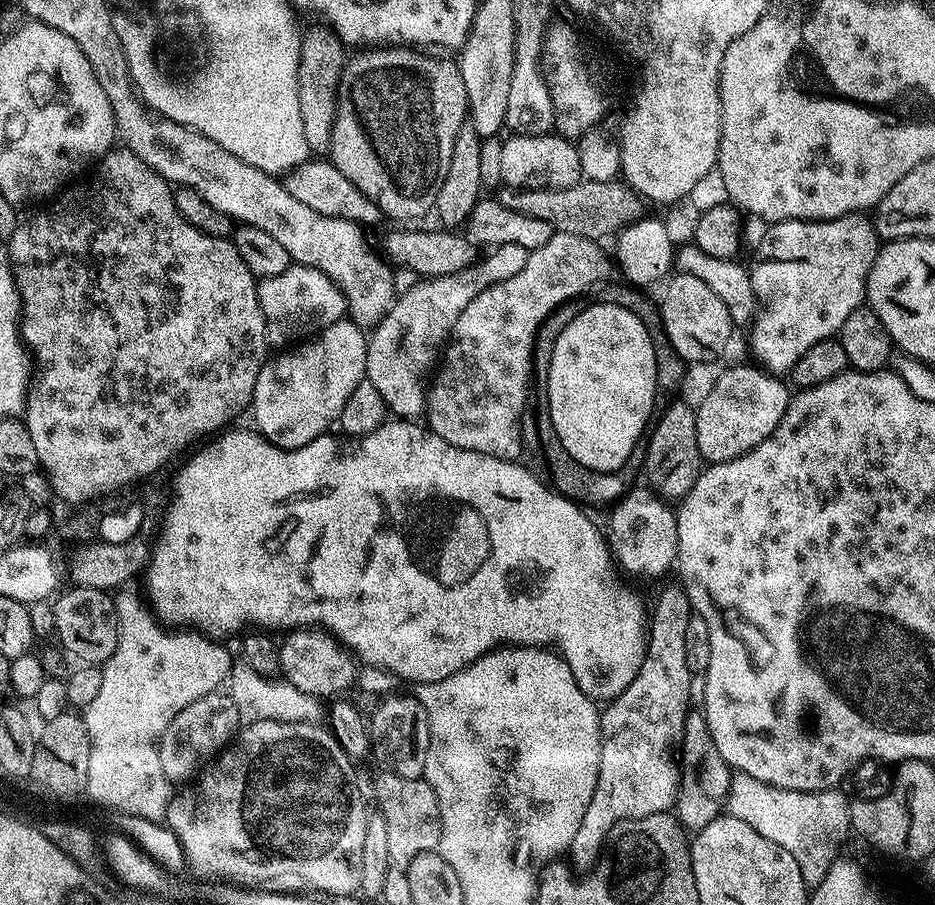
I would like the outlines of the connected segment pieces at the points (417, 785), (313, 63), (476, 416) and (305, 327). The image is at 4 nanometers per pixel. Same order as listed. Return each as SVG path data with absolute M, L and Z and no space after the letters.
M387 770L376 776L376 804L379 816L386 822L390 862L394 868L406 869L418 854L437 851L442 838L442 814L438 794L421 778L402 778Z
M331 27L312 28L300 37L298 54L298 111L302 114L302 134L306 134L309 153L324 154L332 137L332 123L336 120L336 87L342 79L346 63L346 45Z
M553 231L546 246L538 246L529 251L524 270L515 274L514 278L482 290L462 310L446 341L442 359L431 377L432 385L430 382L426 388L423 415L428 416L426 427L429 432L450 442L450 446L458 446L462 450L474 450L478 454L490 454L490 458L513 462L521 459L520 415L523 414L524 403L528 400L528 375L532 372L532 347L536 344L536 331L559 304L582 295L587 288L595 289L601 282L609 279L610 256L600 248L603 247L590 238Z
M292 262L282 273L261 279L257 283L256 293L258 294L260 309L264 315L266 338L269 345L276 350L284 350L297 342L307 341L309 338L316 336L317 333L326 330L327 327L345 319L346 316L344 296L336 289L336 285L324 272L314 270L305 264Z

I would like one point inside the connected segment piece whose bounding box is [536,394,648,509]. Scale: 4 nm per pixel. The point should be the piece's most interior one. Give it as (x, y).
(572, 480)

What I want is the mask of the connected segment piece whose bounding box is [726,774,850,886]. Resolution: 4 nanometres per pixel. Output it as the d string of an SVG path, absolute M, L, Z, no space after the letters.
M743 774L733 775L726 799L727 815L742 818L742 822L754 826L762 838L770 838L770 842L778 842L782 850L790 850L790 854L794 854L794 862L798 862L798 870L809 886L820 884L832 863L841 855L840 847L850 836L849 807L849 797L837 790L782 790L776 784L760 782L758 778Z

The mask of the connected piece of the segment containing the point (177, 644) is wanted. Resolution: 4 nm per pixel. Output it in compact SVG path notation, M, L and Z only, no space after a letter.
M132 586L115 589L114 599L116 602L116 613L118 614L118 646L114 650L114 654L100 668L102 674L102 687L98 692L94 702L90 702L88 708L83 709L82 719L84 729L88 735L90 742L90 774L88 775L88 787L86 789L87 799L92 799L94 803L101 804L104 808L113 808L116 812L122 812L125 817L137 816L152 821L163 821L168 812L168 804L172 801L174 795L174 784L168 780L166 774L162 772L161 763L159 761L158 743L163 736L163 732L170 722L172 722L179 711L186 709L198 698L208 696L211 692L217 691L229 679L229 672L234 663L234 656L231 656L223 647L223 643L217 642L203 634L199 634L194 630L167 630L146 607L145 601L138 593L132 589Z

